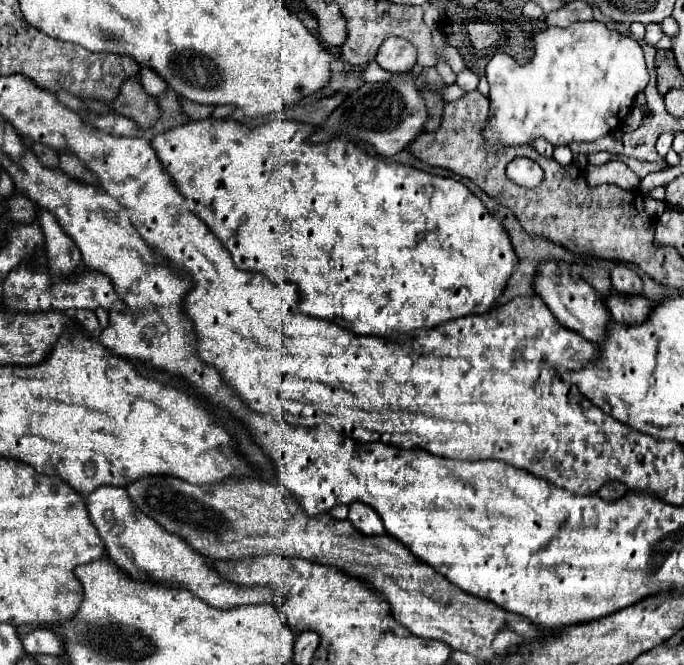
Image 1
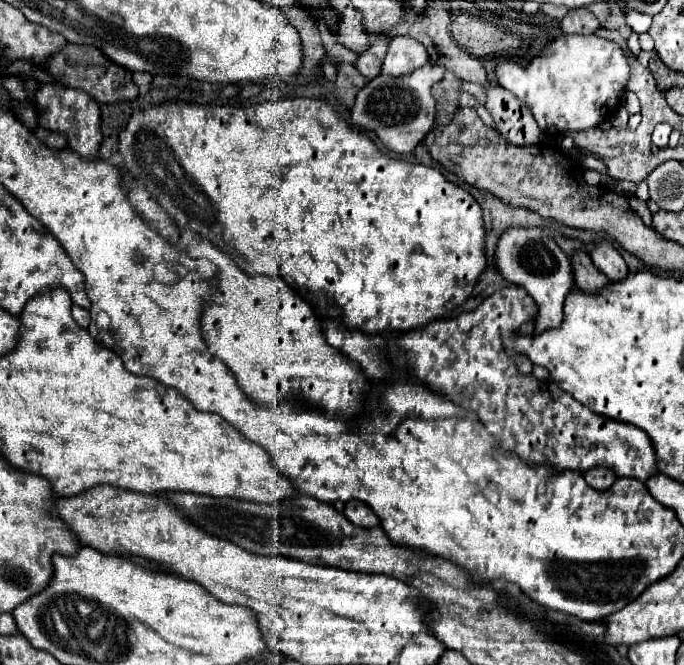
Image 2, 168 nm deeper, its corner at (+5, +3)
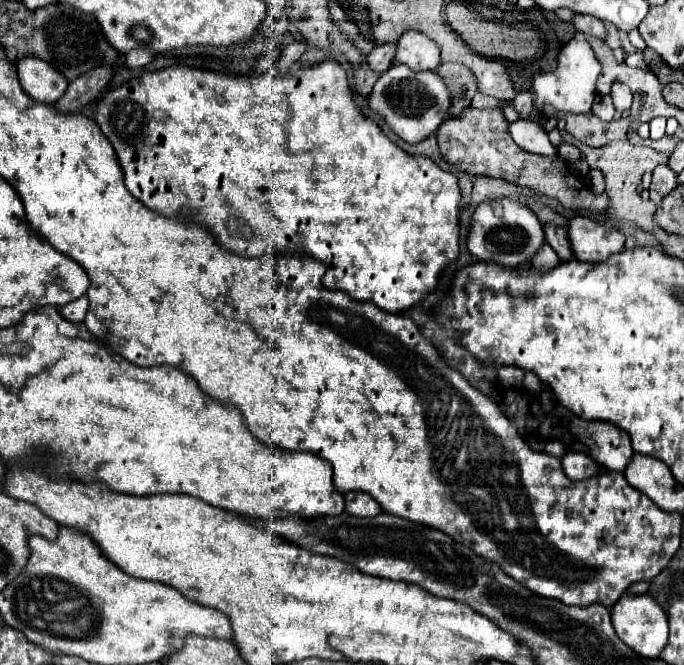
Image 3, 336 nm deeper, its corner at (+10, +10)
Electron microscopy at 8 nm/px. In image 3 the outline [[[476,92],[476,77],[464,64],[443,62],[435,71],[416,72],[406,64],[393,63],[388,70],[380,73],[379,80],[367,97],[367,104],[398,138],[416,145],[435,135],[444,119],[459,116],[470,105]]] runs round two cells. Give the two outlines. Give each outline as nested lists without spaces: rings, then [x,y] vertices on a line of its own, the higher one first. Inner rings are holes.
[[[440,63],[435,73],[442,78],[451,94],[449,117],[457,117],[470,105],[477,92],[477,81],[472,71],[460,63]]]
[[[393,63],[388,70],[380,73],[367,101],[368,108],[380,115],[398,138],[416,145],[435,135],[440,123],[449,117],[451,94],[435,71],[416,72],[406,64]]]

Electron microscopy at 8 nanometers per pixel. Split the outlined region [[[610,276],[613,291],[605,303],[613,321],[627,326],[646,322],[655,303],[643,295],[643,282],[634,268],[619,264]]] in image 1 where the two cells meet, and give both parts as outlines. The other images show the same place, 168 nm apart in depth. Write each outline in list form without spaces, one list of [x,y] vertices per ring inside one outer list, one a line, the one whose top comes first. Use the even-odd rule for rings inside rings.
[[[619,264],[610,271],[613,291],[625,296],[643,295],[643,282],[632,266]]]
[[[611,291],[611,296],[605,299],[606,306],[613,321],[627,326],[643,324],[652,315],[652,300],[644,295],[625,296]]]

